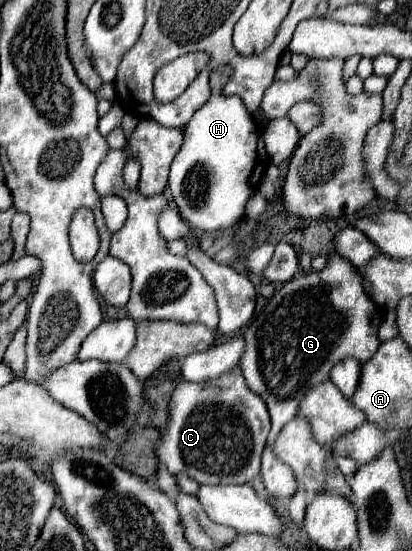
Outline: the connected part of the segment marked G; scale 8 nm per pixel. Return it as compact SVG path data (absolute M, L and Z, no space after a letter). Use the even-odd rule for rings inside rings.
M332 253L332 259L328 267L320 273L310 273L304 277L296 277L280 291L272 295L268 305L262 309L262 313L250 323L250 327L244 333L246 349L240 359L240 367L244 371L244 379L248 387L258 393L270 411L272 417L272 431L268 437L268 443L276 439L280 429L296 417L296 409L300 399L306 391L310 391L316 383L322 383L328 379L330 369L344 357L354 357L360 363L366 363L378 349L378 325L382 321L382 315L378 307L370 301L370 297L362 289L362 279L356 271L356 267Z

